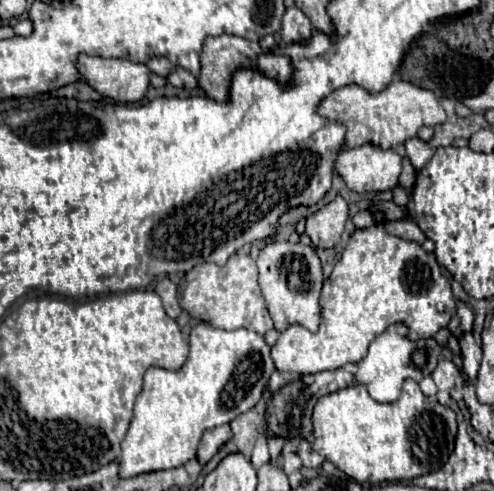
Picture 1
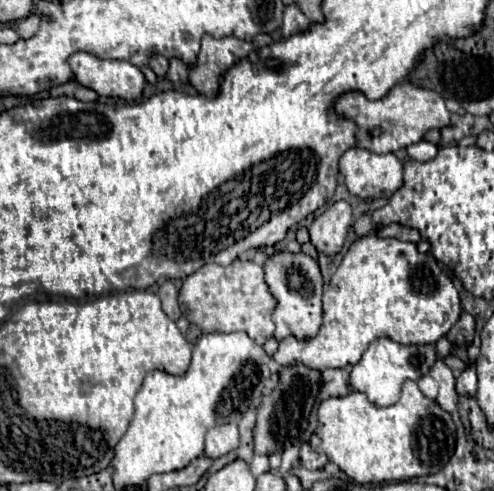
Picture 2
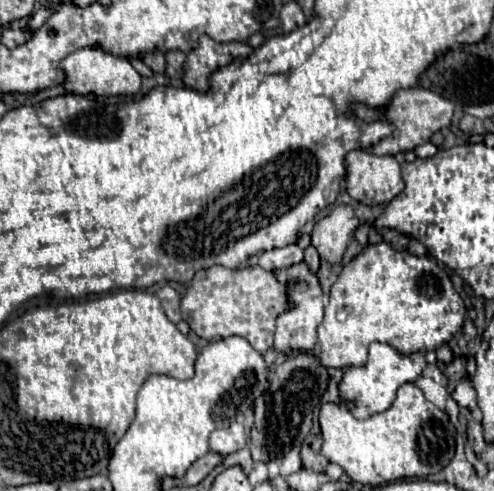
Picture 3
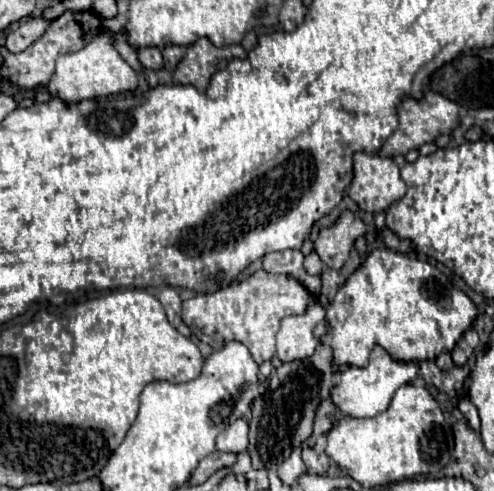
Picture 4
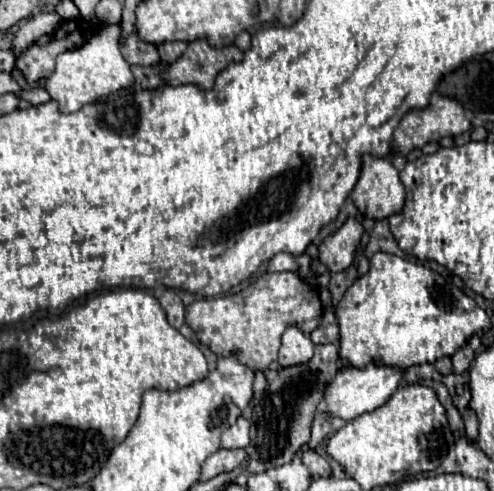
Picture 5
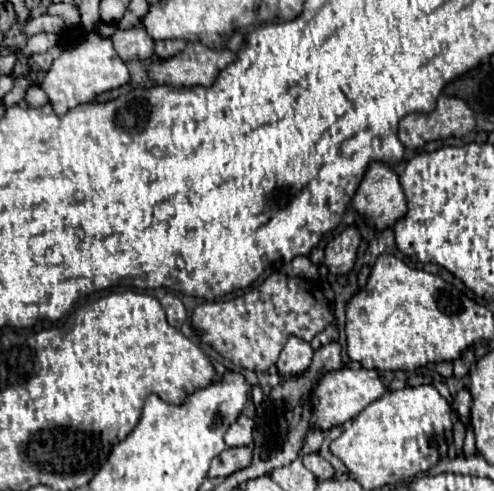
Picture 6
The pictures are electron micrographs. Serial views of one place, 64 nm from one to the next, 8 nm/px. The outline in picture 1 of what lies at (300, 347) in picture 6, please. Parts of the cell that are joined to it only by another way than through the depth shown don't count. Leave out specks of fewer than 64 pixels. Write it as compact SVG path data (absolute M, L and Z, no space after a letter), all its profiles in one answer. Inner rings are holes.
M272 238L258 254L258 282L262 288L262 296L266 300L268 312L274 320L274 328L278 332L286 330L290 324L302 324L308 330L316 330L320 324L320 290L322 290L322 266L314 246L306 246L302 242L288 242Z

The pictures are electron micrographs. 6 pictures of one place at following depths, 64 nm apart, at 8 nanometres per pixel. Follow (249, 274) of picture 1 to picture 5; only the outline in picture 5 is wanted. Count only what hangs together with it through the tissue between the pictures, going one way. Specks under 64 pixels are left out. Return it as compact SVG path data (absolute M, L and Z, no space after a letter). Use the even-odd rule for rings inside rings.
M264 272L240 292L196 300L186 306L186 324L192 326L198 340L214 354L226 356L234 350L242 352L242 362L254 370L266 370L278 358L280 338L286 326L298 324L304 332L312 332L322 316L318 290L300 280L294 272Z

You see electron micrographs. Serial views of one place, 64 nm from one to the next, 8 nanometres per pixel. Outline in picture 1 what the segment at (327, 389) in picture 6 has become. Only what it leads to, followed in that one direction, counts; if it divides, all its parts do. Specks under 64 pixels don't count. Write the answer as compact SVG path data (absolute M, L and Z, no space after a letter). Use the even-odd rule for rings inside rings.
M392 324L370 344L366 358L358 362L356 382L366 386L376 402L394 402L400 396L402 382L406 378L420 382L424 376L430 376L440 356L442 356L442 346L434 338L410 340L406 324Z

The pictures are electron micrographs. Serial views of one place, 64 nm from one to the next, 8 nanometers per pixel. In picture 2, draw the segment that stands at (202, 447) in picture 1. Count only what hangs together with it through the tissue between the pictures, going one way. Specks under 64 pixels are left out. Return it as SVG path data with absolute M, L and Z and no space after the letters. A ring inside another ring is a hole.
M224 424L208 430L206 444L204 444L204 456L218 458L230 450L234 450L240 444L238 428L236 424Z

